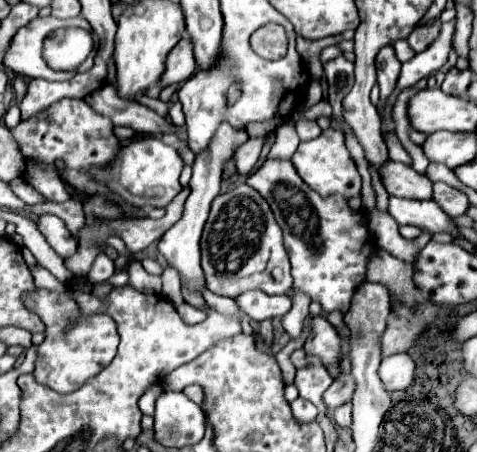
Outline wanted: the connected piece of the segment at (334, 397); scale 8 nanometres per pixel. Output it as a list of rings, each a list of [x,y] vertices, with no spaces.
[[[340,375],[334,379],[334,383],[324,393],[324,403],[328,409],[336,409],[336,407],[352,401],[352,395],[354,395],[354,377]]]

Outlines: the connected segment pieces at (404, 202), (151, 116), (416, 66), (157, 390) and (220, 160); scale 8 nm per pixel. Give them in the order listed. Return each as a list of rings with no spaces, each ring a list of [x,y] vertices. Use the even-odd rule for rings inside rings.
[[[390,197],[388,213],[398,221],[398,225],[416,225],[422,231],[430,233],[440,233],[448,231],[452,237],[460,237],[458,227],[438,209],[434,201],[410,201],[410,199],[400,199],[400,197]]]
[[[106,83],[100,89],[96,89],[94,93],[90,93],[86,97],[86,101],[104,117],[110,117],[114,121],[114,125],[132,127],[138,133],[174,133],[174,135],[178,135],[182,131],[182,127],[168,123],[156,111],[152,111],[140,103],[118,97],[116,89],[110,83]]]
[[[456,19],[448,21],[448,23],[442,23],[440,35],[434,39],[434,43],[426,51],[418,53],[414,59],[410,59],[402,65],[402,73],[400,73],[400,79],[398,79],[398,89],[412,87],[420,79],[430,77],[432,71],[436,73],[446,65],[450,49],[452,49],[454,23],[456,23]]]
[[[152,385],[152,387],[140,397],[138,405],[140,405],[140,411],[142,411],[144,415],[152,415],[152,413],[154,413],[154,403],[156,403],[156,399],[162,395],[162,391],[164,391],[162,385]]]
[[[228,123],[220,125],[218,133],[214,135],[208,149],[204,153],[200,153],[194,161],[194,171],[192,171],[192,179],[190,179],[190,195],[186,199],[186,207],[184,207],[182,217],[164,233],[164,237],[158,243],[158,249],[164,255],[166,263],[174,265],[180,271],[180,277],[186,281],[186,285],[192,291],[202,291],[206,287],[204,271],[200,267],[200,235],[202,235],[202,227],[206,223],[206,217],[210,213],[210,203],[220,193],[220,183],[222,183],[220,177],[222,177],[224,161],[232,155],[234,147],[242,145],[246,139],[248,139],[248,133],[236,131]]]

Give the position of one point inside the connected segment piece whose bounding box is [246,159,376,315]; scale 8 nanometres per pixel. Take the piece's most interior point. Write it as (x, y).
(329, 245)

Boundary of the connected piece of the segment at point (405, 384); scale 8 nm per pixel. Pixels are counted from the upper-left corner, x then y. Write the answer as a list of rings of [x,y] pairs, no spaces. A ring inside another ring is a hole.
[[[408,353],[390,355],[390,357],[382,359],[378,375],[384,381],[384,387],[388,391],[408,389],[416,377],[416,363]]]

